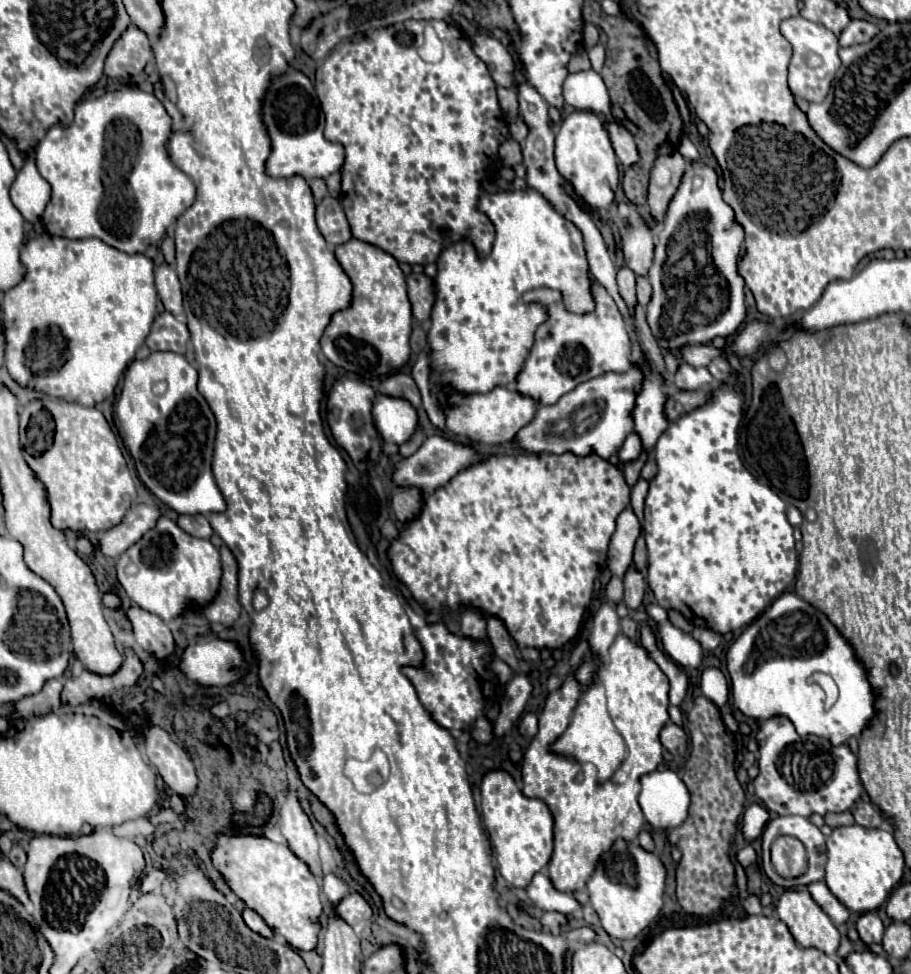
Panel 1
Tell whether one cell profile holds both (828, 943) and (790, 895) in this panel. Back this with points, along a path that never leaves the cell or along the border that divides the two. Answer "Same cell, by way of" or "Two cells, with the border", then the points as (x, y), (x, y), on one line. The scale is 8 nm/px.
Same cell, by way of (824, 937), (807, 901)

